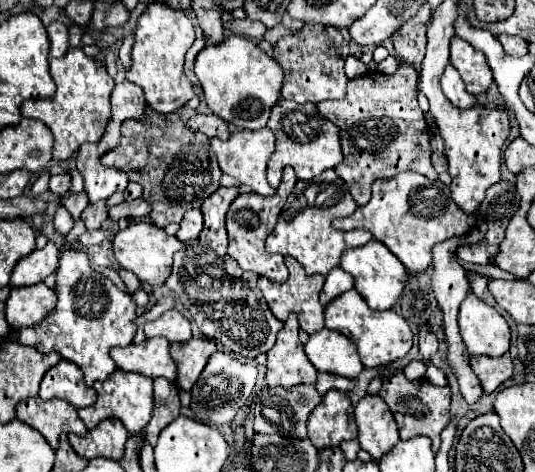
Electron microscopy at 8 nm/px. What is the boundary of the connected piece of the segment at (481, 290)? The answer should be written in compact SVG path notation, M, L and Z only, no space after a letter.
M469 272L469 282L471 282L471 290L473 290L483 302L487 302L489 306L495 306L495 300L493 300L493 296L491 296L489 290L487 290L487 278L485 278L485 276L475 274L475 272Z

